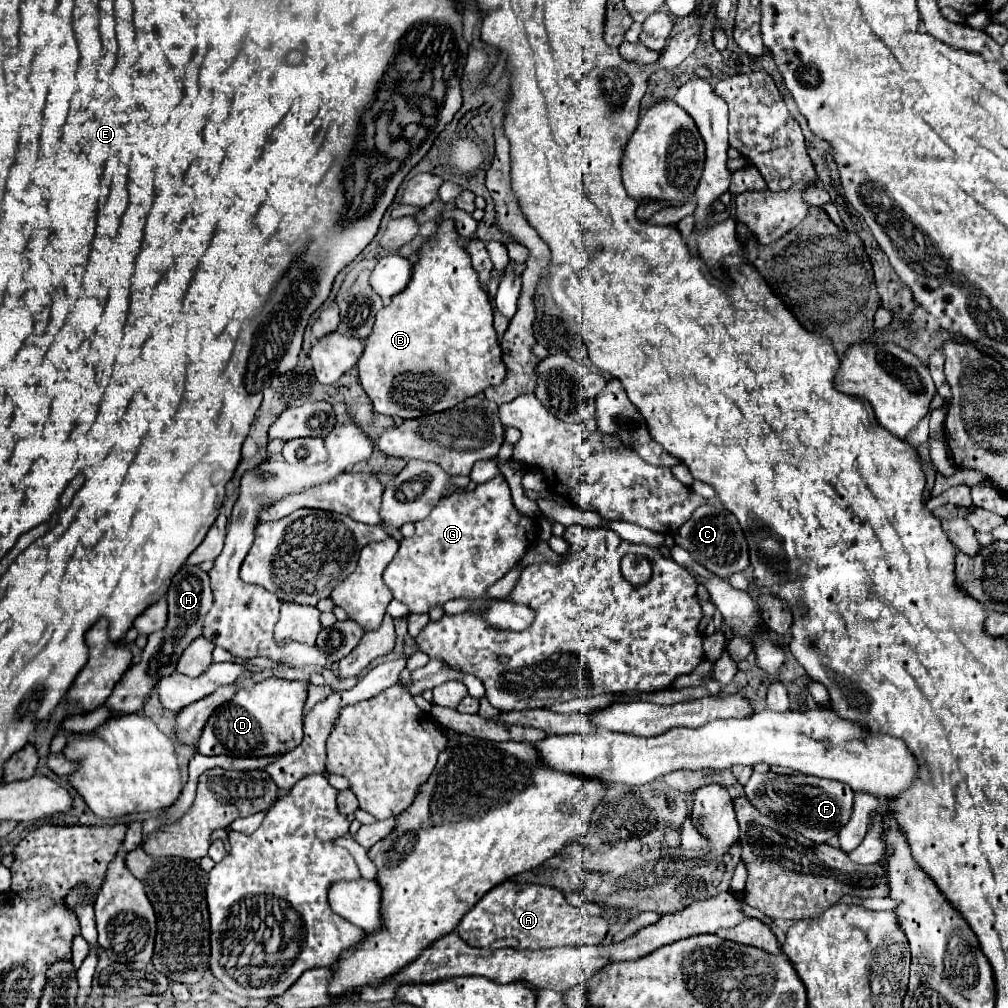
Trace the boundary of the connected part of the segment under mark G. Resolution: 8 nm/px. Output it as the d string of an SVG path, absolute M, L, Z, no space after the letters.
M502 475L494 477L494 481L478 485L468 493L452 493L444 497L442 503L422 521L416 523L416 531L412 537L404 537L400 541L400 549L392 563L384 571L384 583L392 591L394 599L408 605L412 613L426 613L430 605L444 605L452 599L470 599L474 607L484 603L484 591L502 579L526 553L530 541L536 539L536 521L530 517L522 517L514 509L510 487Z

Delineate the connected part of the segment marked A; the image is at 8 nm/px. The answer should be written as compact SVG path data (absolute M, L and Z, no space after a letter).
M506 881L486 893L464 915L456 931L470 947L546 949L566 945L598 945L608 933L608 923L566 903L560 889L550 889L550 885L516 885L514 881Z

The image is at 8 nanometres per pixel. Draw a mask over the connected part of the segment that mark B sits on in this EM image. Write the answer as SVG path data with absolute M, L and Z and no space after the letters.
M452 221L438 225L436 235L428 241L414 263L412 281L386 305L374 323L374 333L366 339L366 349L358 361L360 383L372 399L374 409L388 417L418 419L430 413L446 411L468 397L482 393L486 387L500 385L506 379L502 349L492 325L492 307L488 293L480 287L478 275L470 267L470 257L458 245L458 233Z

